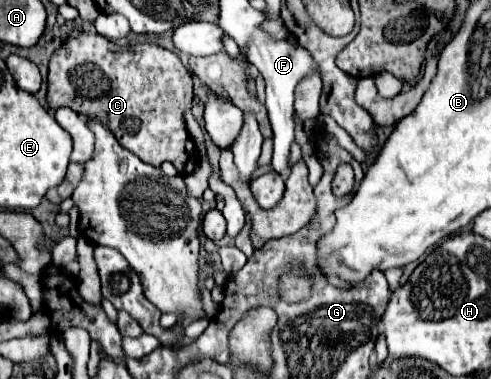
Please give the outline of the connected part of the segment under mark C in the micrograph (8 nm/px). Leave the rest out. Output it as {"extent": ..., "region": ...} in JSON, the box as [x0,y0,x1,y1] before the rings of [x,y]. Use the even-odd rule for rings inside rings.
{"extent":[47,29,197,175],"region":[[[75,29],[49,61],[47,103],[51,109],[71,107],[81,115],[99,119],[141,161],[151,165],[171,161],[179,175],[189,175],[197,167],[197,149],[185,127],[185,111],[191,101],[189,71],[173,51],[159,45],[119,47],[97,33]]]}

